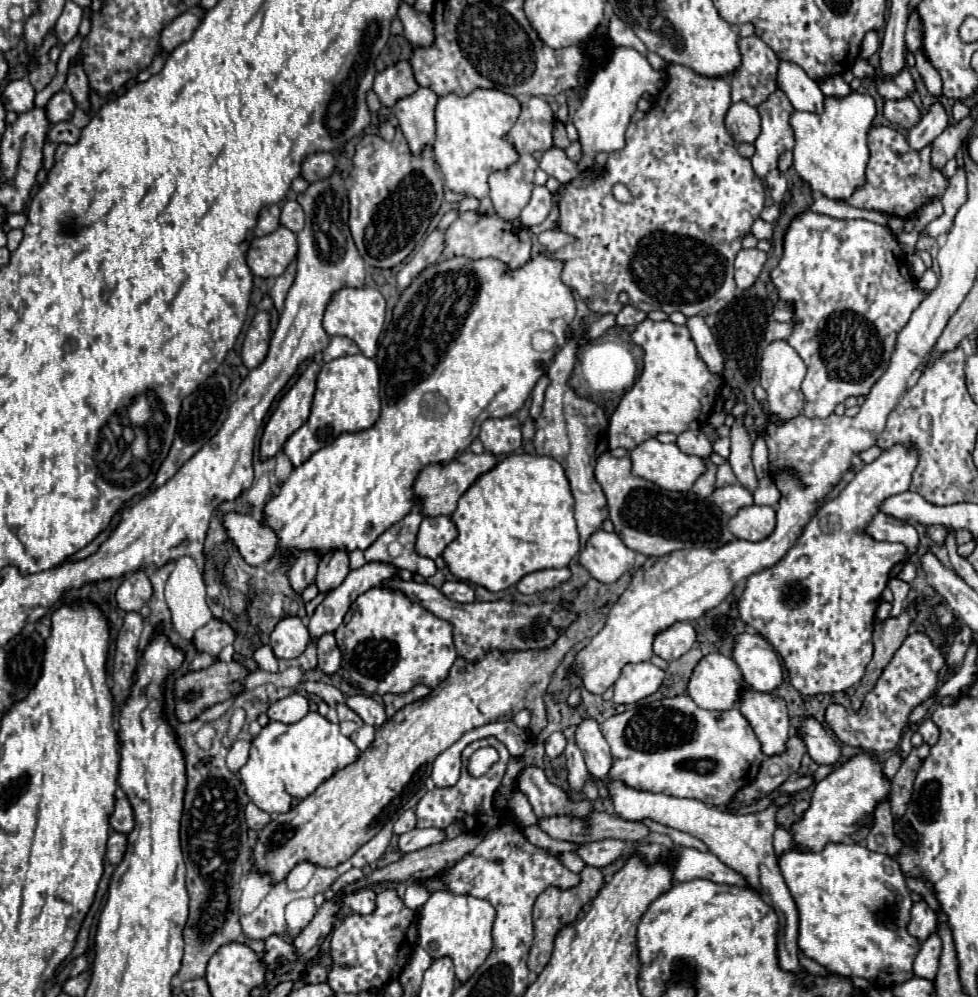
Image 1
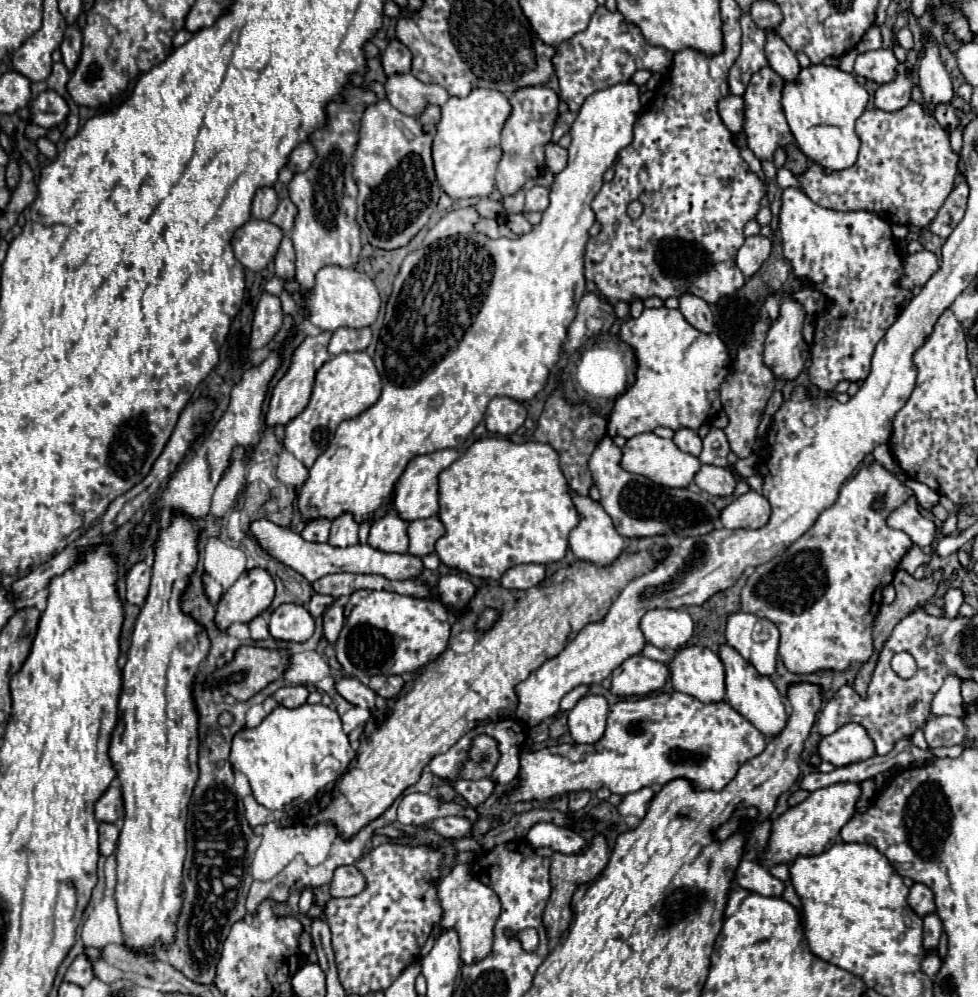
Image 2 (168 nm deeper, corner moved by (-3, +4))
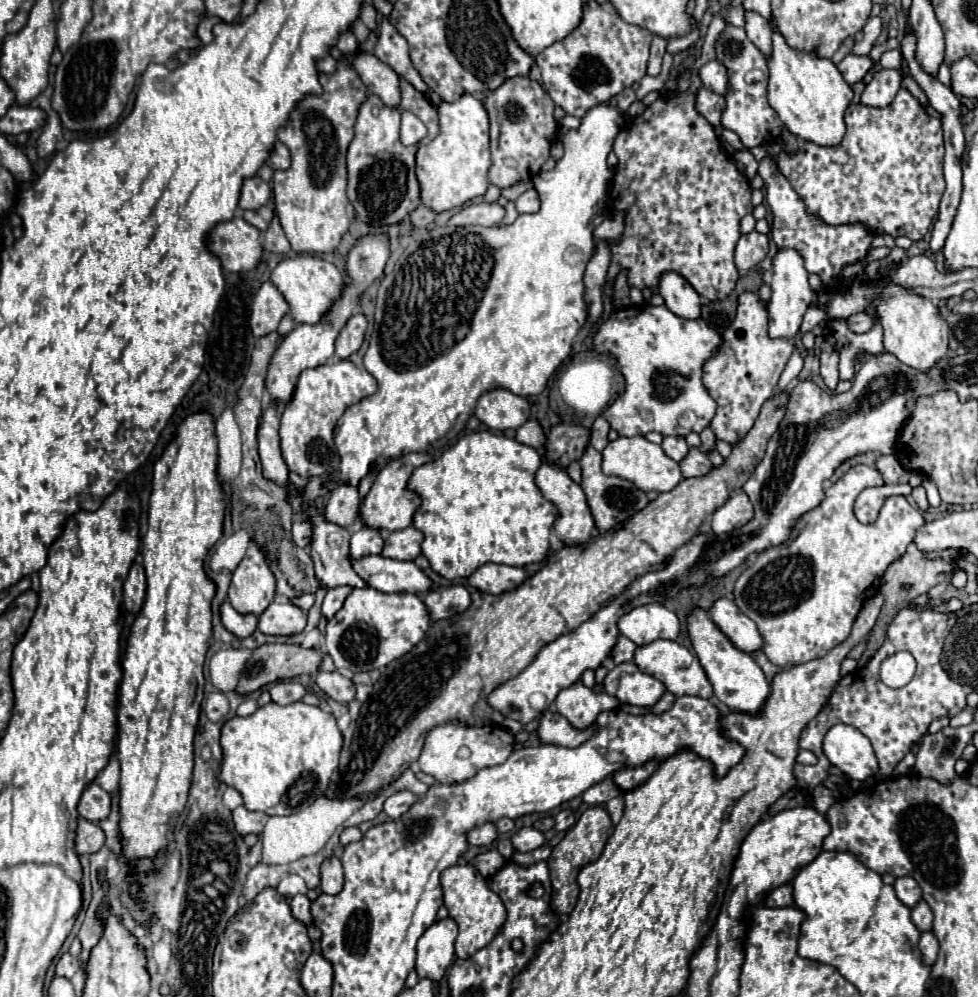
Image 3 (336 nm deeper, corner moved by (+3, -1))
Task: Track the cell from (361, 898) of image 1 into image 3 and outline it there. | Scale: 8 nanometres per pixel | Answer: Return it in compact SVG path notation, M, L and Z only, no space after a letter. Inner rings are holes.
M338 857L326 859L326 863L322 863L320 867L322 873L322 883L320 889L326 895L338 895L344 887L344 871L342 871L342 863Z

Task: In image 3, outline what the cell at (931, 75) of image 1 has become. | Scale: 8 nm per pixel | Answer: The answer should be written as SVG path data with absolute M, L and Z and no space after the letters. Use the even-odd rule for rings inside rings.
M882 69L874 73L872 81L862 93L862 103L868 107L888 107L902 87L900 69Z

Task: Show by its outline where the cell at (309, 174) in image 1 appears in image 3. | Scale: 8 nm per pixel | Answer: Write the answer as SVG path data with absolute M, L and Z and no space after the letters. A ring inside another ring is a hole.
M276 143L276 149L274 149L274 153L270 155L270 159L266 161L266 165L270 167L270 169L274 169L274 171L286 171L288 167L290 167L290 151L288 151L288 147L284 145L284 143Z

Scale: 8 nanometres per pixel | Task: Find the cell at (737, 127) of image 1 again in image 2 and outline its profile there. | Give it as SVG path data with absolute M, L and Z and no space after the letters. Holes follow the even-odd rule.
M728 94L718 102L718 114L730 132L740 132L744 124L744 100Z

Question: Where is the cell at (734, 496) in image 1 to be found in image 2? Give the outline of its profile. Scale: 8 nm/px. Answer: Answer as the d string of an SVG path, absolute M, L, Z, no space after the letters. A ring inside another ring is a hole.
M702 464L694 482L716 496L730 496L736 488L736 480L730 474L728 468L720 468L720 466L712 466L712 464Z

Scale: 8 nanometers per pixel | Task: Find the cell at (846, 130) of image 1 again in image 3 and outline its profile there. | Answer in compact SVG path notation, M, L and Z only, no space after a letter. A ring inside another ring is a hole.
M780 33L772 35L774 49L768 59L768 101L792 135L820 147L838 147L846 135L844 113L854 97L850 85L830 59L800 53L786 45Z

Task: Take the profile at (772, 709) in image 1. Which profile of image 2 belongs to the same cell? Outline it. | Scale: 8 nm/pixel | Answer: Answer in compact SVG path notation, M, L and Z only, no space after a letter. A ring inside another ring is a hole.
M722 644L718 648L718 656L724 664L726 672L726 700L728 704L738 710L746 720L750 720L766 738L776 736L786 726L786 708L782 696L778 694L770 676L762 676L748 660L744 660L730 644Z

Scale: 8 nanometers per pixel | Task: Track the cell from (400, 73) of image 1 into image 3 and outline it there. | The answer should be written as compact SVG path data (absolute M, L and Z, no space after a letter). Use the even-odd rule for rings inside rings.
M386 17L382 21L382 25L380 25L380 35L378 35L378 43L376 43L374 55L382 63L386 63L388 67L392 67L400 79L408 81L420 93L424 93L428 89L426 83L420 79L418 71L410 63L406 39L402 35L398 35L398 31L390 25L390 21Z

